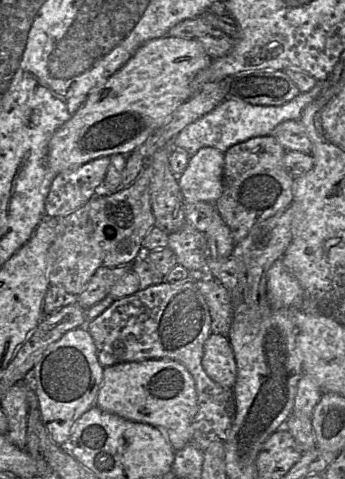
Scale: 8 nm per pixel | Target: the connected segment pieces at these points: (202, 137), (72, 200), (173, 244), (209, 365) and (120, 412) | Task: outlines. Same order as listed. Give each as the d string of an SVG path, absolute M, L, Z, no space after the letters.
M317 81L310 91L300 93L280 106L252 105L237 99L225 99L212 111L182 130L173 140L173 147L184 149L190 157L203 147L216 148L225 153L235 144L250 138L270 135L272 130L280 123L288 120L299 120L303 110L323 92L326 84L327 81Z
M104 156L56 174L46 198L45 217L63 217L90 200L109 165L110 157Z
M185 223L179 231L169 234L168 247L175 253L178 264L191 273L192 280L207 277L208 244L205 233Z
M214 332L209 335L203 347L202 366L214 382L233 389L237 364L227 335Z
M147 359L104 367L95 405L122 418L161 429L175 451L191 443L191 425L197 412L195 382L187 368L175 360Z

